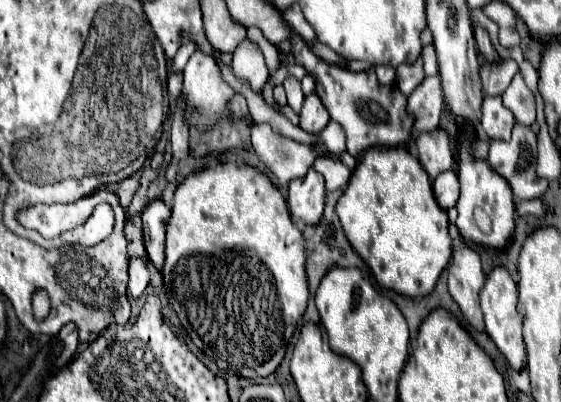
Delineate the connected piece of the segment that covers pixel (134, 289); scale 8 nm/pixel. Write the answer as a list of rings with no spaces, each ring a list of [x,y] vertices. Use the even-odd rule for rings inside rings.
[[[132,259],[128,263],[128,275],[130,275],[130,281],[128,281],[128,293],[134,297],[134,299],[140,299],[150,283],[150,273],[146,269],[146,265],[140,261],[140,259]]]

